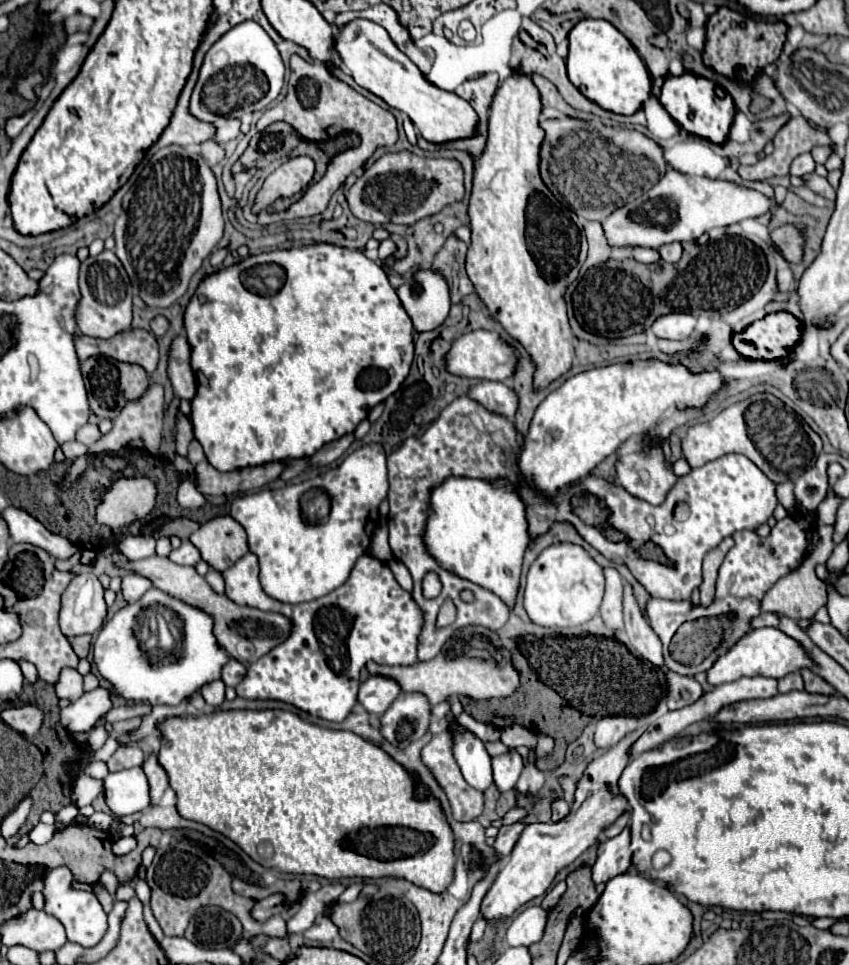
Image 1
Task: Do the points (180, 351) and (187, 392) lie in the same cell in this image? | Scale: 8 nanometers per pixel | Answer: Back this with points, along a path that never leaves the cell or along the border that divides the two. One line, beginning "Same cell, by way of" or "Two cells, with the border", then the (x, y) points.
Same cell, by way of (186, 372)

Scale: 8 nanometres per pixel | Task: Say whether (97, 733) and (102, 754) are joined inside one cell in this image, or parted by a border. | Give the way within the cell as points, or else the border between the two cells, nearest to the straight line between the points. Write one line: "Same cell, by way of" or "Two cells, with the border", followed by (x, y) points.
Two cells, with the border (93, 752), (97, 752), (98, 750), (100, 750), (100, 748), (104, 746), (106, 740), (112, 734)

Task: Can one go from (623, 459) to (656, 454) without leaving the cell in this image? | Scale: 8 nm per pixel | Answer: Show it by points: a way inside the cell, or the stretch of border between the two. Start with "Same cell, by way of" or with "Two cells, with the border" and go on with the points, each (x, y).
Same cell, by way of (641, 461)

